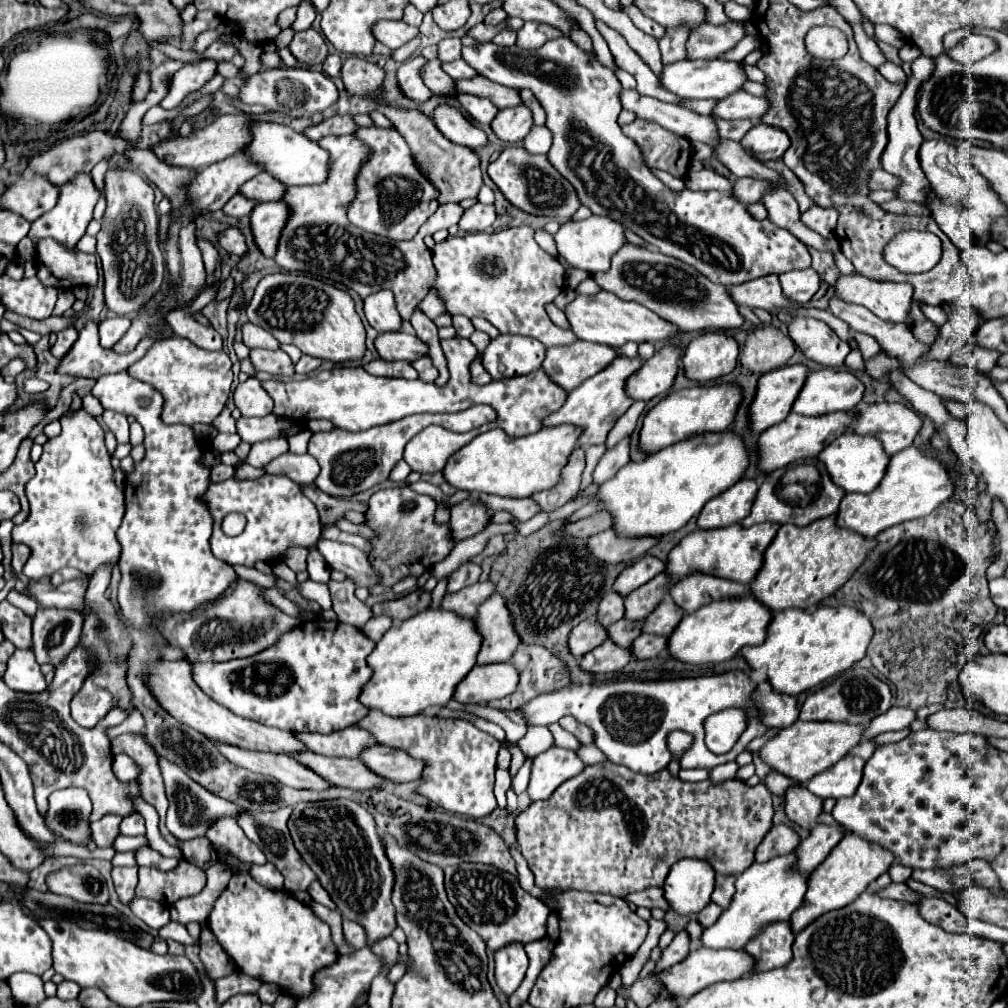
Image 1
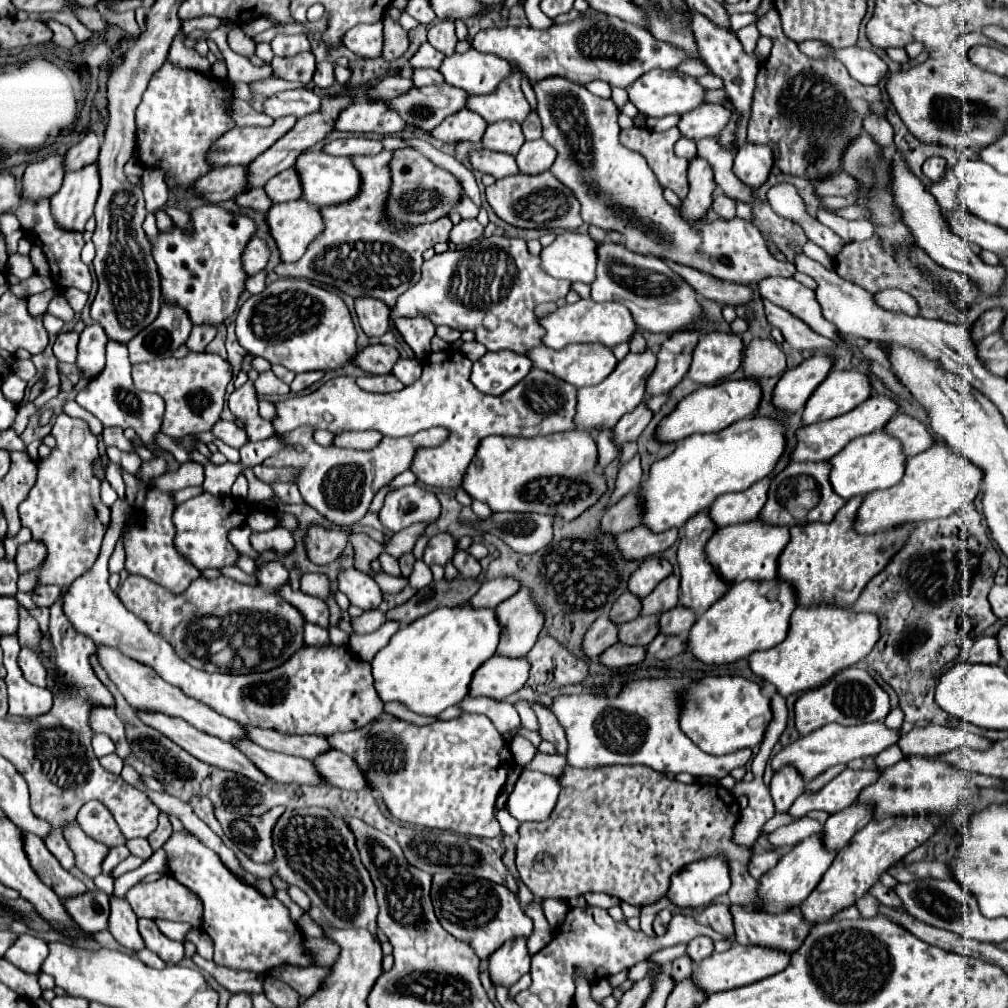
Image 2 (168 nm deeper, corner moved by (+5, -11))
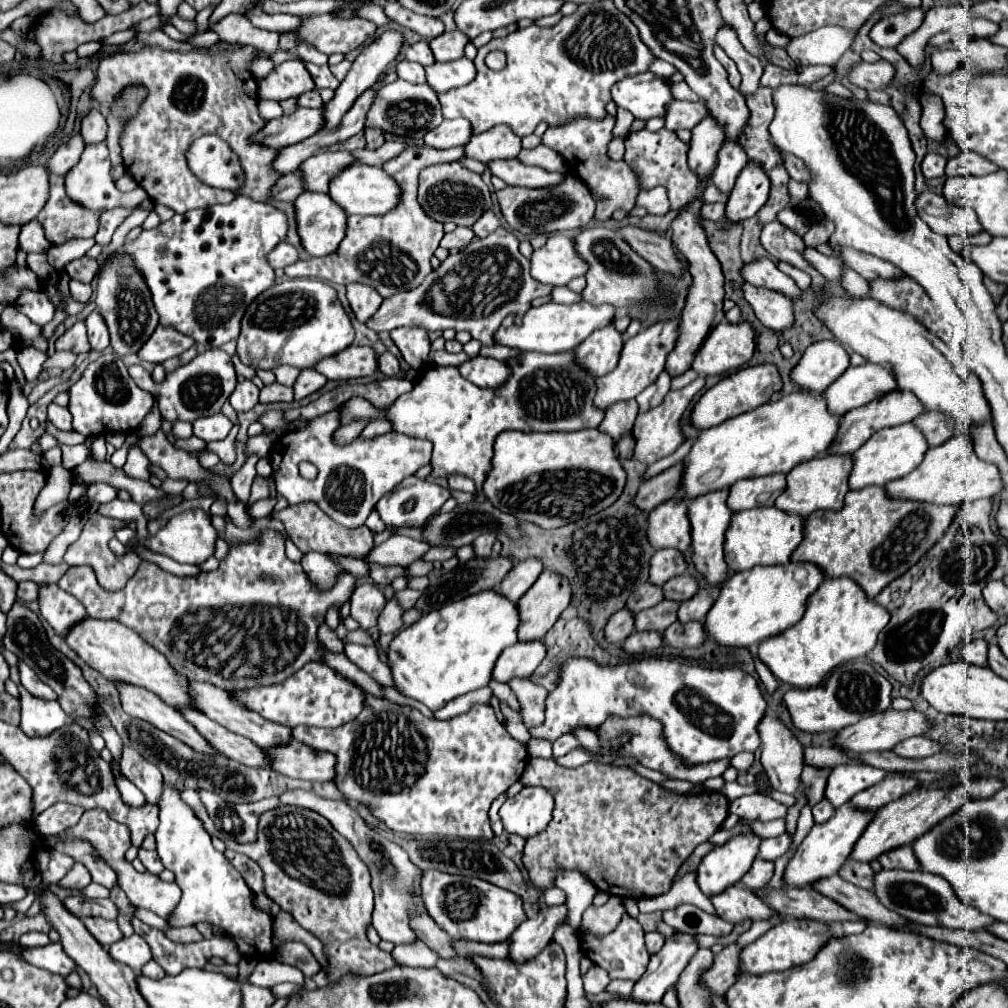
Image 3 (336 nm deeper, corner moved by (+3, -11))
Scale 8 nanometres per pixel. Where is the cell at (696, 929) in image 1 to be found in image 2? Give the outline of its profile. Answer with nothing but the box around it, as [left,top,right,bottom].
[669,956,693,982]

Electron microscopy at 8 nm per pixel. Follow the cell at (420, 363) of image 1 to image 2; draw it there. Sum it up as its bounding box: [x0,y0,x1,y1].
[391,358,421,386]

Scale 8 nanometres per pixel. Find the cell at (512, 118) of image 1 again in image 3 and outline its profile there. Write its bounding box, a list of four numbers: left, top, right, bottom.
[465,124,521,164]

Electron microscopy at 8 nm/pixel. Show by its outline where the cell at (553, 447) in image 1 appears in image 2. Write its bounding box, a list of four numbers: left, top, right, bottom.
[463,430,607,522]

